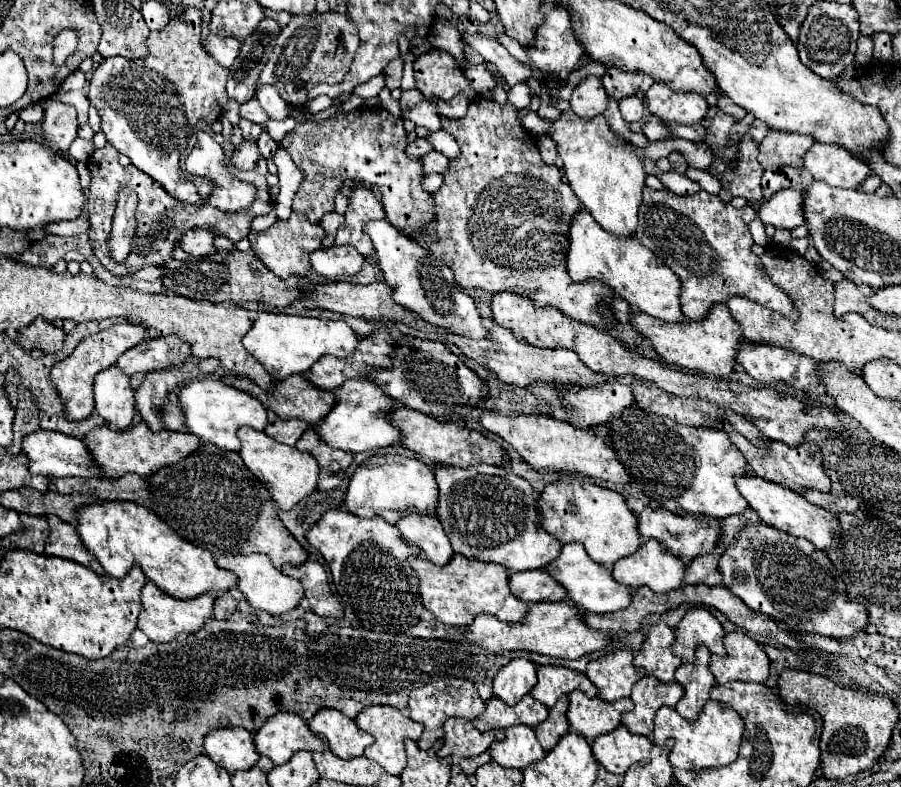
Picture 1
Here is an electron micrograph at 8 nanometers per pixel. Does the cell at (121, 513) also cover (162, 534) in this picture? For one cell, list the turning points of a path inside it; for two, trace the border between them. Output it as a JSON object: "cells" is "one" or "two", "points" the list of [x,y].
{"cells":"one","points":[[139,526]]}

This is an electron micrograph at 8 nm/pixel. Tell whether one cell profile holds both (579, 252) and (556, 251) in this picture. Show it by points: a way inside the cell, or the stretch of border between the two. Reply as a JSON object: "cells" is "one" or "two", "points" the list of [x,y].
{"cells":"two","points":[[582,209],[571,224],[570,244],[567,254],[568,275],[574,283],[583,284],[583,282],[597,281],[609,285],[617,293],[618,297]]}

